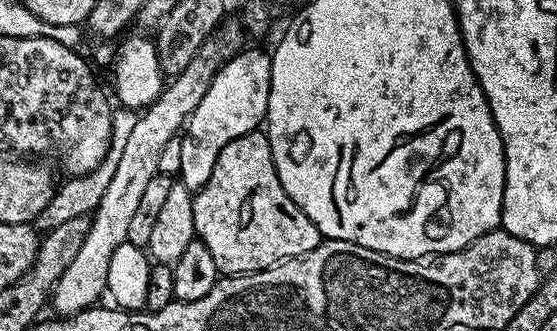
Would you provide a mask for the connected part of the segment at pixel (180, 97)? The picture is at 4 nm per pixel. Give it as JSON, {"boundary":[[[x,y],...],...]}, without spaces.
{"boundary":[[[230,22],[217,29],[200,49],[198,56],[190,60],[186,72],[171,79],[159,96],[149,106],[144,107],[139,115],[137,124],[132,129],[127,145],[123,149],[123,155],[119,158],[118,168],[115,169],[101,202],[97,204],[91,215],[92,223],[86,232],[86,240],[82,240],[82,248],[78,248],[78,256],[74,256],[70,268],[62,272],[62,276],[52,288],[50,306],[57,310],[55,312],[57,315],[77,314],[88,309],[89,306],[97,305],[105,297],[108,289],[110,256],[114,256],[114,248],[118,248],[128,240],[130,219],[134,217],[138,203],[142,201],[142,191],[150,185],[150,180],[154,180],[154,176],[160,173],[158,160],[161,159],[162,151],[170,140],[174,140],[183,131],[194,108],[202,104],[202,96],[206,96],[206,88],[210,88],[218,69],[215,58],[227,60],[241,49],[241,23]]]}

